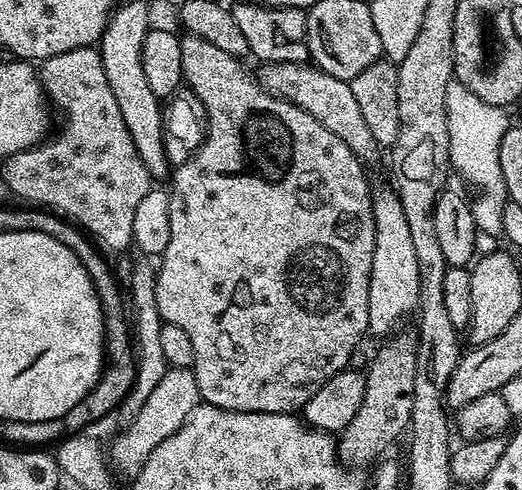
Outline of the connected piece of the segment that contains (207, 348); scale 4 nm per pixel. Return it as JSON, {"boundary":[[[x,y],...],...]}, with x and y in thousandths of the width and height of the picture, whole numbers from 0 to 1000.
{"boundary":[[[358,69],[345,73],[345,92],[349,94],[349,151],[352,153],[351,169],[366,180],[372,192],[379,192],[379,200],[387,200],[387,216],[395,216],[395,233],[398,235],[398,276],[391,282],[391,294],[374,310],[354,335],[335,337],[333,349],[328,353],[326,369],[330,367],[330,384],[322,392],[324,400],[324,437],[326,437],[326,490],[322,492],[312,520],[303,531],[303,553],[299,559],[299,604],[301,629],[312,659],[343,665],[360,688],[372,706],[372,739],[368,741],[368,761],[375,767],[379,780],[379,796],[383,798],[385,818],[402,829],[418,829],[425,837],[441,837],[443,841],[515,841],[517,845],[567,845],[580,835],[586,820],[594,820],[598,802],[623,784],[632,769],[649,759],[661,757],[667,751],[667,733],[672,718],[692,708],[690,692],[701,686],[705,678],[705,602],[709,600],[709,535],[716,535],[716,433],[713,429],[713,396],[715,386],[705,384],[705,367],[697,361],[699,337],[684,318],[674,312],[670,298],[663,298],[663,290],[655,290],[655,282],[648,282],[648,273],[632,273],[632,265],[625,265],[625,257],[617,257],[617,249],[609,249],[609,241],[600,241],[598,235],[586,233],[586,224],[579,224],[571,216],[563,216],[556,208],[548,208],[540,200],[521,196],[508,184],[504,171],[489,153],[483,155],[467,141],[469,124],[456,114],[433,110],[433,102],[418,102],[418,94],[402,94],[402,86],[395,86],[395,78],[379,78],[377,73],[362,73]]]}

